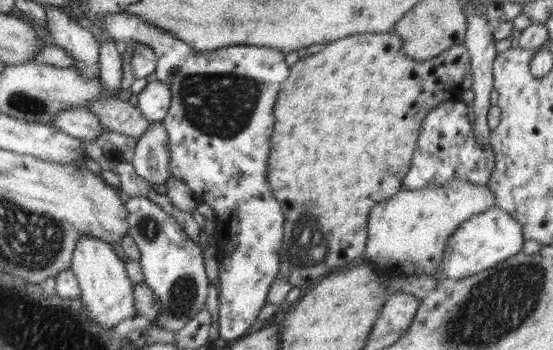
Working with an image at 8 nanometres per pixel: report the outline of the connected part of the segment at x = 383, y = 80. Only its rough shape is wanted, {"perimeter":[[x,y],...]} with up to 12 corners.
{"perimeter":[[394,31],[290,68],[266,165],[277,277],[364,258],[423,117],[472,87],[462,43]]}

